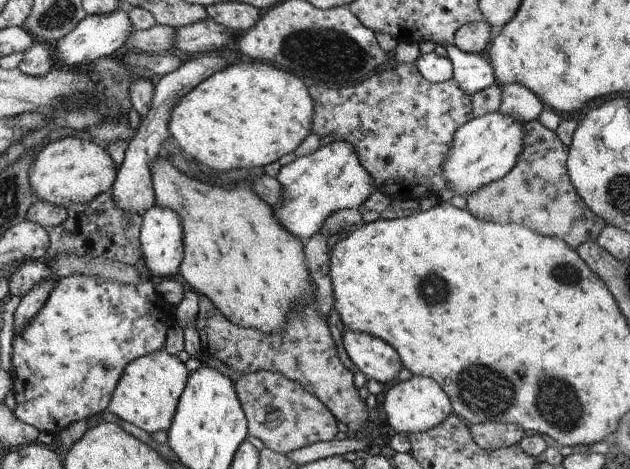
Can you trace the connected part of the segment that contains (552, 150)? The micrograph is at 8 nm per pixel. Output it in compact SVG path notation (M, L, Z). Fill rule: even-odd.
M538 120L524 125L524 152L515 168L501 180L478 188L466 199L467 210L478 220L502 225L523 225L541 236L564 240L569 248L577 250L585 241L597 241L607 223L580 199L570 181L567 168L569 147L560 138L544 128Z

